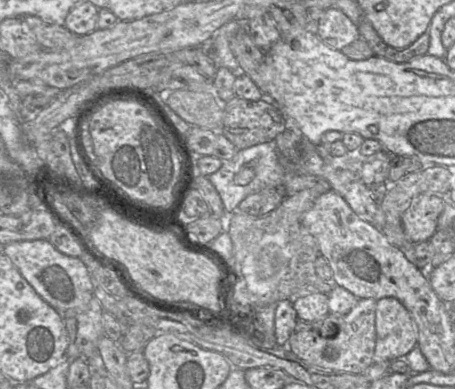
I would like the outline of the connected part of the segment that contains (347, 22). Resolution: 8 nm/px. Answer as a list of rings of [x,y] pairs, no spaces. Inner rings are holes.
[[[336,7],[325,10],[318,21],[316,35],[324,44],[340,51],[361,38],[358,25]]]

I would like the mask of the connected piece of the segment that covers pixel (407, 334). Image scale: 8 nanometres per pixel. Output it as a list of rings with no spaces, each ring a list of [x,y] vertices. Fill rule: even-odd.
[[[384,297],[377,300],[375,328],[373,363],[404,357],[417,345],[413,318],[397,298]]]

